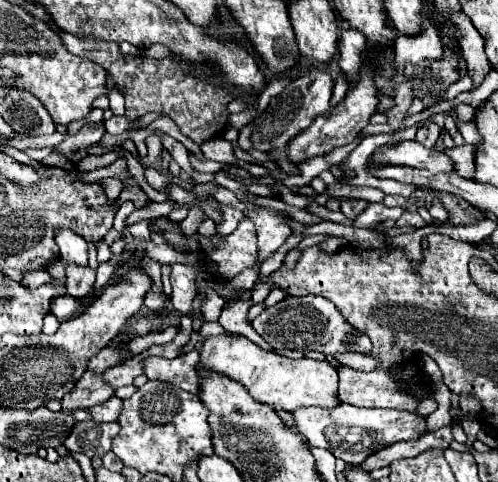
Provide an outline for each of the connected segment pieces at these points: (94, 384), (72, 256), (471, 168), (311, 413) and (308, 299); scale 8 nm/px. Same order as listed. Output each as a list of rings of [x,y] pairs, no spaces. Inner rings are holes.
[[[87,370],[79,384],[61,400],[63,410],[77,410],[77,408],[91,408],[95,404],[103,404],[115,394],[115,390],[109,386],[109,382],[103,378],[103,374]]]
[[[59,232],[57,244],[61,248],[61,262],[63,264],[77,264],[87,266],[87,242],[73,232]]]
[[[455,146],[451,150],[445,150],[447,156],[455,162],[455,172],[467,180],[475,178],[475,146]]]
[[[341,404],[335,410],[325,408],[297,408],[291,410],[297,430],[307,438],[307,442],[315,448],[329,450],[335,458],[341,458],[347,464],[361,464],[367,456],[377,450],[391,446],[399,440],[415,440],[425,434],[425,418],[401,412],[401,410],[383,410],[383,408],[357,408],[351,404]]]
[[[289,296],[279,304],[263,310],[251,326],[275,350],[301,350],[305,354],[319,352],[325,356],[335,356],[341,352],[367,354],[367,348],[371,348],[367,336],[355,336],[355,332],[351,332],[351,326],[347,324],[347,320],[343,320],[339,310],[323,296]]]

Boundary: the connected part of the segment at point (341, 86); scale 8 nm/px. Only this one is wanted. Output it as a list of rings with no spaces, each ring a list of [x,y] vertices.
[[[339,74],[337,84],[333,88],[333,96],[331,96],[331,106],[337,106],[345,98],[345,92],[347,92],[347,80],[343,74]]]

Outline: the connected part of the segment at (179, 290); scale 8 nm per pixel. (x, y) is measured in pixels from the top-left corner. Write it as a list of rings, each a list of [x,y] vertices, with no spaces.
[[[173,264],[171,266],[171,286],[173,286],[173,308],[177,314],[187,316],[193,312],[193,298],[197,296],[195,290],[195,278],[199,270],[187,264]]]

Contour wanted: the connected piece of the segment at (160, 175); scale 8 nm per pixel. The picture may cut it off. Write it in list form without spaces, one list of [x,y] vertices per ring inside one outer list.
[[[145,168],[145,176],[147,176],[147,182],[159,190],[159,192],[167,192],[165,186],[169,184],[169,178],[167,178],[167,172],[163,170],[157,170],[157,168]]]

